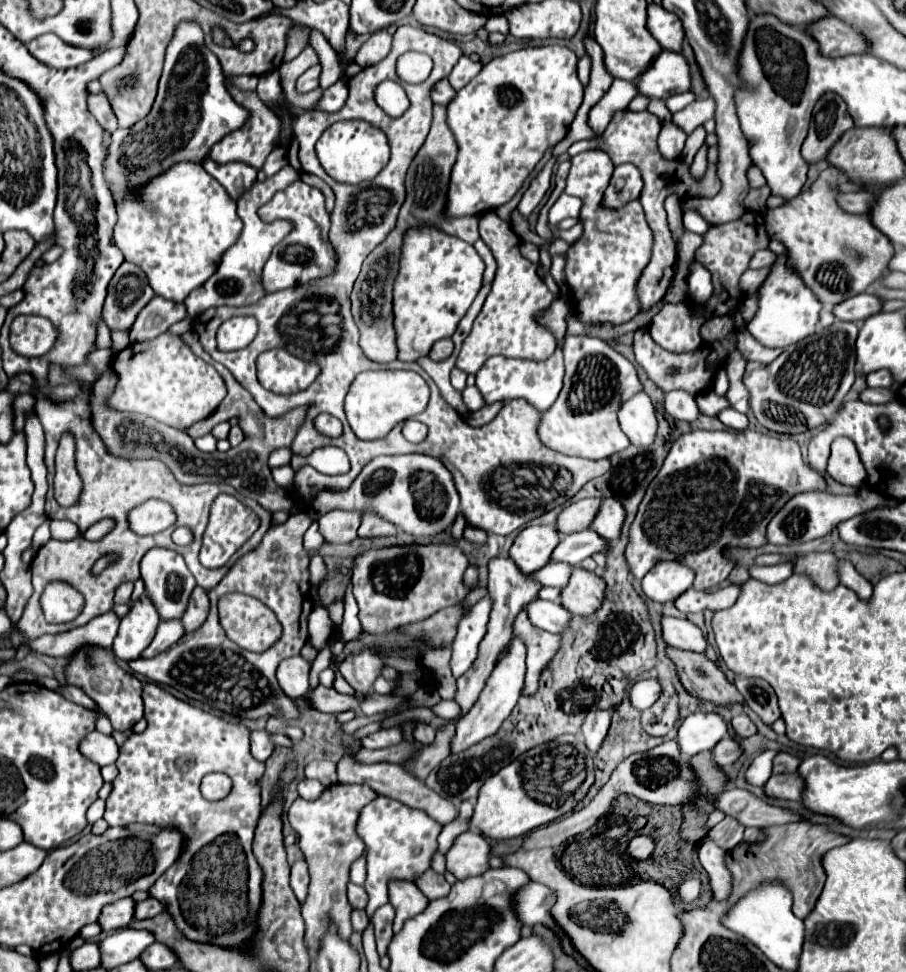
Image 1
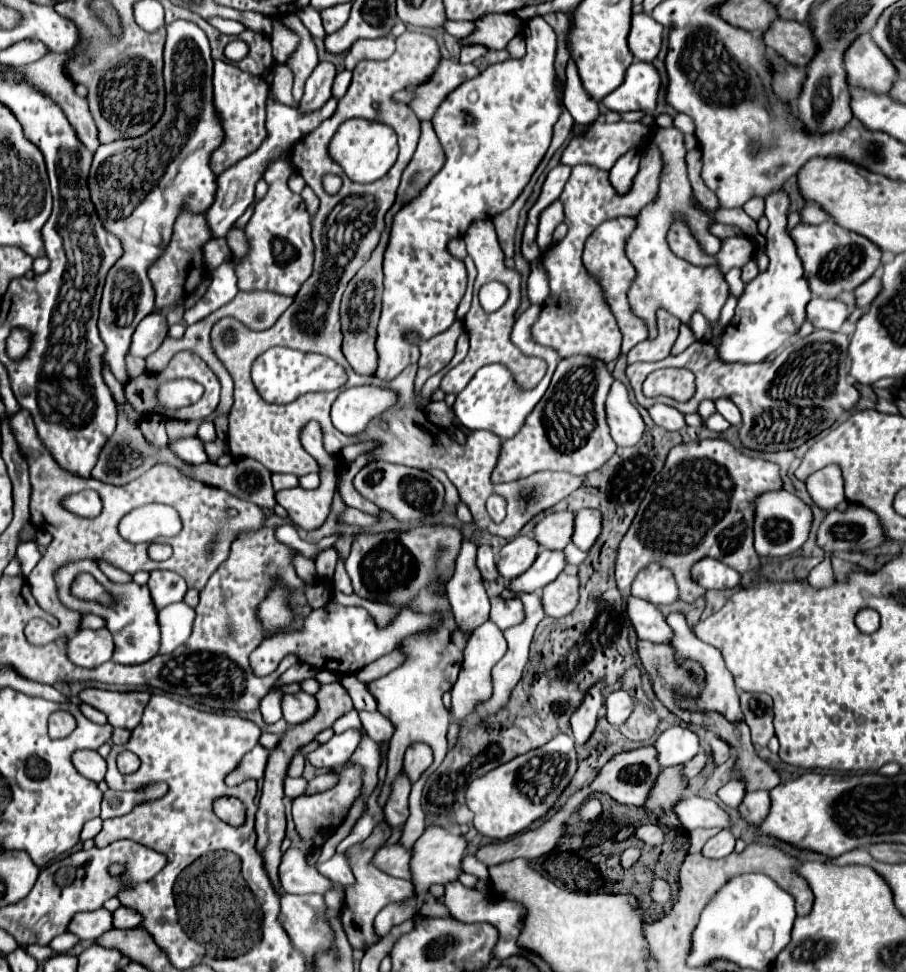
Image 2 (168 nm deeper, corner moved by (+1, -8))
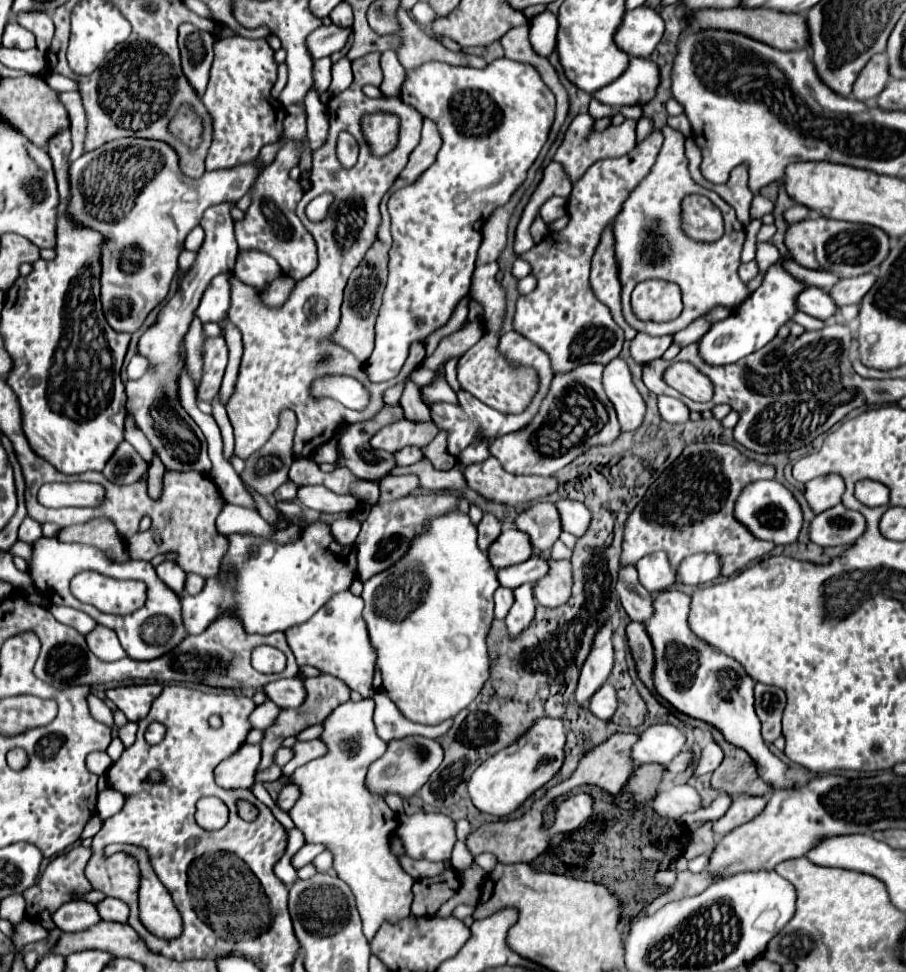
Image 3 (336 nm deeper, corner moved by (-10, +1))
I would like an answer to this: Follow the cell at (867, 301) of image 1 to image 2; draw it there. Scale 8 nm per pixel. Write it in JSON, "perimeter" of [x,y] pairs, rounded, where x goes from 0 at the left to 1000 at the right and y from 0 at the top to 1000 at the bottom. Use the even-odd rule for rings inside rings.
{"perimeter":[[[897,306],[891,314],[891,328],[900,334],[900,338],[926,341],[937,328],[937,316],[924,308]]]}

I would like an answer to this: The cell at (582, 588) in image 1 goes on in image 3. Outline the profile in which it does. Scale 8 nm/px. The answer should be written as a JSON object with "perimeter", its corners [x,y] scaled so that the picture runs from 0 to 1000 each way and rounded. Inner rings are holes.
{"perimeter":[[[589,568],[589,572],[603,574],[607,588],[589,601],[589,615],[596,623],[614,626],[629,615],[631,584],[627,576],[609,576],[605,568]]]}

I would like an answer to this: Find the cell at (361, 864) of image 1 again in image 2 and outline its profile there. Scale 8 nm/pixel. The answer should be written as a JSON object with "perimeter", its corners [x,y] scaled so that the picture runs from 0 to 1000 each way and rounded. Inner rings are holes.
{"perimeter":[[[368,880],[363,886],[352,888],[350,894],[352,894],[352,898],[357,898],[359,902],[363,902],[365,906],[370,906],[370,908],[374,908],[379,913],[392,908],[392,900],[390,900],[381,880]]]}

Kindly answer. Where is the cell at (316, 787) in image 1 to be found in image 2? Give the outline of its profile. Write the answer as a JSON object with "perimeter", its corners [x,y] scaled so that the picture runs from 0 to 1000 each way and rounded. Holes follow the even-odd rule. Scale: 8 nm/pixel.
{"perimeter":[[[317,799],[315,803],[315,818],[321,820],[321,822],[328,822],[330,818],[337,818],[339,816],[339,801],[321,801]]]}

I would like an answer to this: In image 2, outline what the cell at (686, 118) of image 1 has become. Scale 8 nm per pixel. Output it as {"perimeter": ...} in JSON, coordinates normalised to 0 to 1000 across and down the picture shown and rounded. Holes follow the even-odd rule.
{"perimeter":[[[725,131],[719,143],[727,149],[730,159],[734,164],[734,172],[732,172],[727,199],[725,199],[723,207],[716,209],[703,221],[705,231],[692,248],[692,264],[696,266],[696,271],[703,277],[703,285],[694,297],[694,312],[696,312],[699,322],[703,326],[712,328],[712,332],[716,334],[716,349],[723,347],[723,322],[727,318],[738,320],[741,324],[752,328],[752,332],[758,332],[767,320],[774,320],[780,326],[780,330],[787,334],[787,353],[794,353],[794,345],[798,345],[798,334],[794,332],[794,322],[805,306],[805,293],[791,275],[767,275],[767,273],[749,266],[738,256],[736,240],[738,240],[741,231],[752,225],[763,236],[765,244],[772,248],[772,252],[776,254],[778,260],[791,260],[796,252],[794,252],[794,246],[787,244],[780,236],[785,225],[778,219],[763,213],[765,197],[763,197],[763,190],[758,184],[758,170],[756,170],[758,153],[756,153],[754,137],[747,131],[736,131],[736,133]]]}

